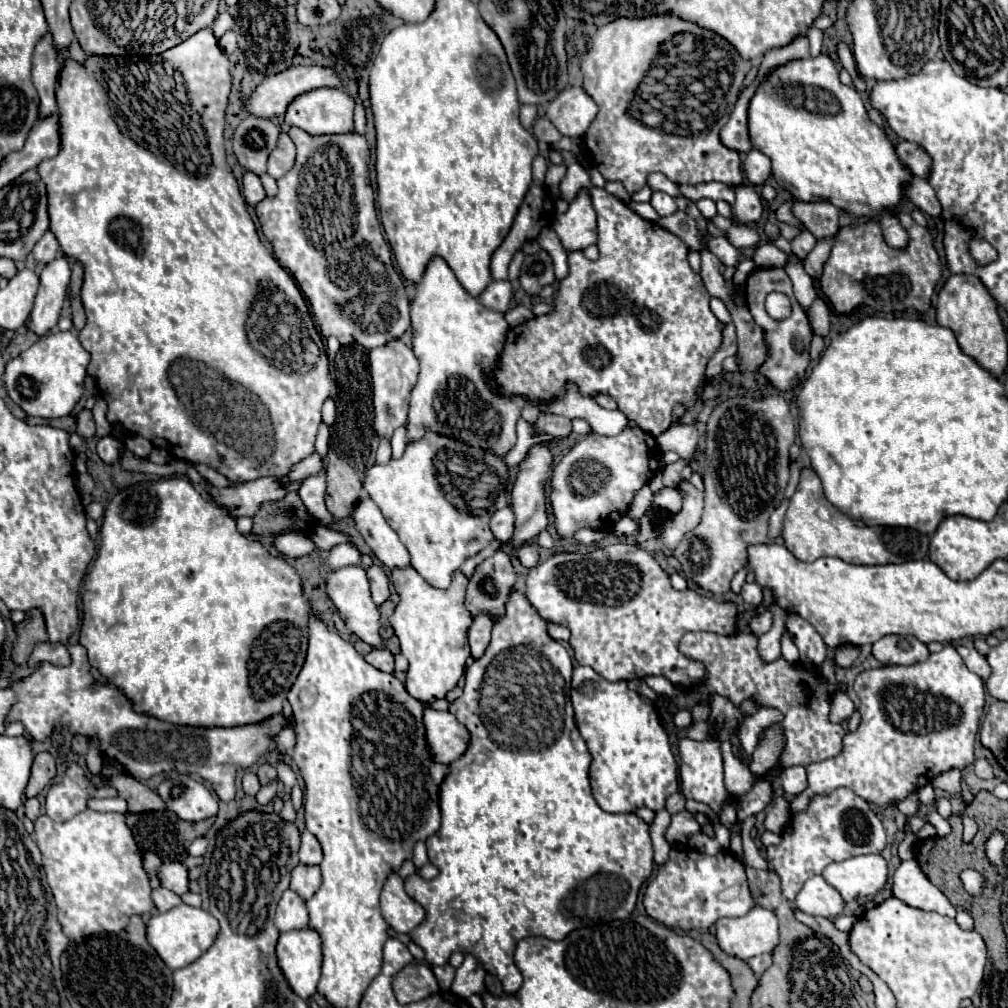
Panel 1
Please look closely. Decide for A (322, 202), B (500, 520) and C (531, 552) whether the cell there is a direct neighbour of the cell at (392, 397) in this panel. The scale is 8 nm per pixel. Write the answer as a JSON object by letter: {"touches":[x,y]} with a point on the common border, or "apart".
{"A":{"touches":[384,343]},"B":"apart","C":"apart"}

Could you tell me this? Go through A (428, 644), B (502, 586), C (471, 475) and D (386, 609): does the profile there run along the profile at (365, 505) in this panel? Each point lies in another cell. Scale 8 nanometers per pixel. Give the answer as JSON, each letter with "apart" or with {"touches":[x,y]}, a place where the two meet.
{"A":{"touches":[401,567]},"B":"apart","C":{"touches":[390,526]},"D":"apart"}

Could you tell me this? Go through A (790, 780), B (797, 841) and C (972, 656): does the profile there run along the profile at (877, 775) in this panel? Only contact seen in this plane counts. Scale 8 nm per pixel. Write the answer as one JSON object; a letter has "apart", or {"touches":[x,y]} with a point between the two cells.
{"A":{"touches":[806,785]},"B":{"touches":[829,793]},"C":{"touches":[966,665]}}

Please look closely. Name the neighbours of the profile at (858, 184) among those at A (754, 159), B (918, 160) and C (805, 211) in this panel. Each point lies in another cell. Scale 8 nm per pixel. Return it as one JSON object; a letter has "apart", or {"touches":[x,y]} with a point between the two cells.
{"A":{"touches":[767,157]},"B":{"touches":[900,159]},"C":{"touches":[819,199]}}

